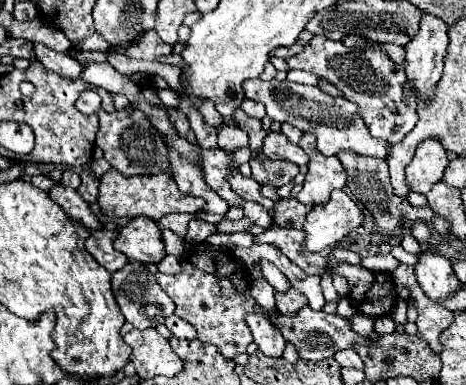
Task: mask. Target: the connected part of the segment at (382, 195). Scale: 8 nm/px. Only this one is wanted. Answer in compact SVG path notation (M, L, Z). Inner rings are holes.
M339 151L337 157L347 171L347 185L345 185L347 193L371 211L379 229L391 233L393 229L397 229L401 225L411 225L415 221L431 223L431 219L437 216L429 207L413 207L407 199L393 195L393 189L391 189L389 177L387 177L387 161L385 159L367 157L367 155L359 155L359 153L353 153L353 151Z

